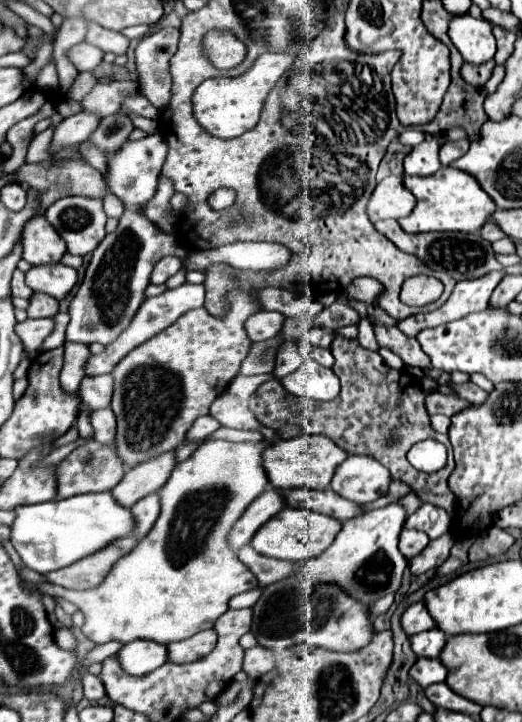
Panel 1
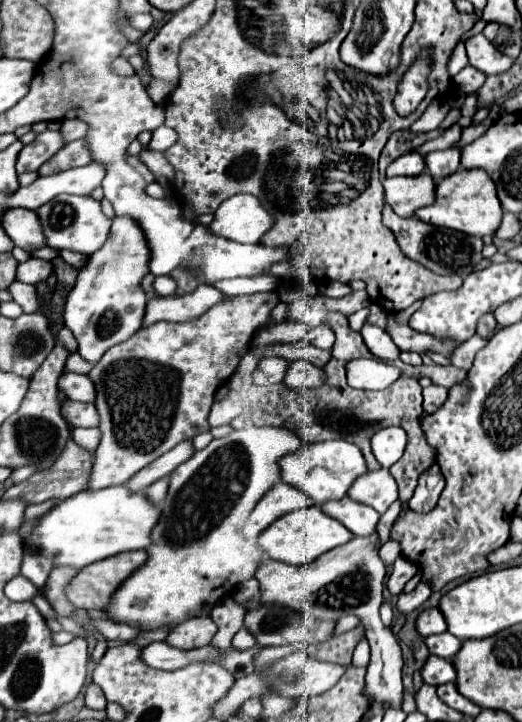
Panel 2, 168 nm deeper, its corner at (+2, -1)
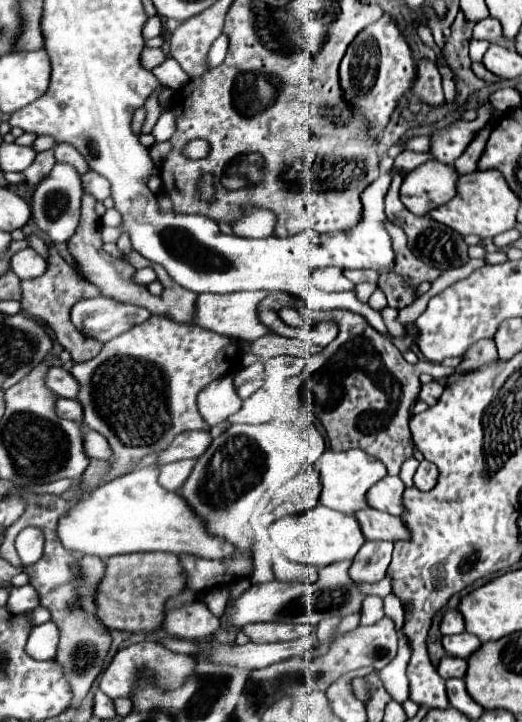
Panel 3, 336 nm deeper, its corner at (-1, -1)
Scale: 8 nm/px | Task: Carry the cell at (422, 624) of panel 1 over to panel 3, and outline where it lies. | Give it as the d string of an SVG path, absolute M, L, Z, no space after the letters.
M446 610L440 622L440 634L446 636L446 634L460 634L460 632L464 632L462 614L458 610Z

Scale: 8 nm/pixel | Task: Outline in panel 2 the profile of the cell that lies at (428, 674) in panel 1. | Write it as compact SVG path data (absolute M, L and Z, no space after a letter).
M431 654L429 660L425 662L421 676L423 676L423 682L431 684L431 686L455 682L455 666L453 666L451 660L445 660L445 658Z

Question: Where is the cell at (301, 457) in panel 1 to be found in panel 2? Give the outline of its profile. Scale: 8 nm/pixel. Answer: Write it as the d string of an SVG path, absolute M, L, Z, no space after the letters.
M331 440L331 442L317 442L317 444L307 444L305 450L287 454L279 460L281 464L281 480L287 484L295 484L301 490L305 490L315 506L321 506L329 500L341 500L347 496L347 490L351 484L367 472L365 458L357 446L345 440Z

